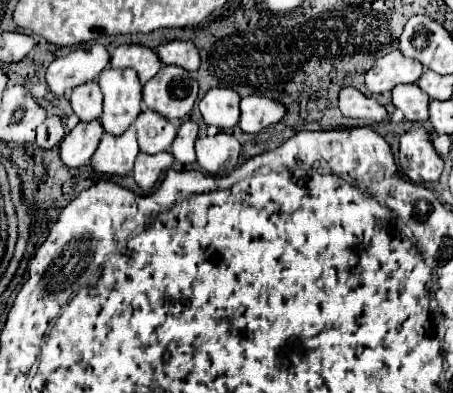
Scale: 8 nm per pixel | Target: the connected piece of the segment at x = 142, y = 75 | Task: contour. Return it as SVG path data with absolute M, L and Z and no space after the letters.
M122 44L114 50L110 66L112 68L134 68L138 72L140 82L146 84L162 68L162 62L158 54L148 46Z

